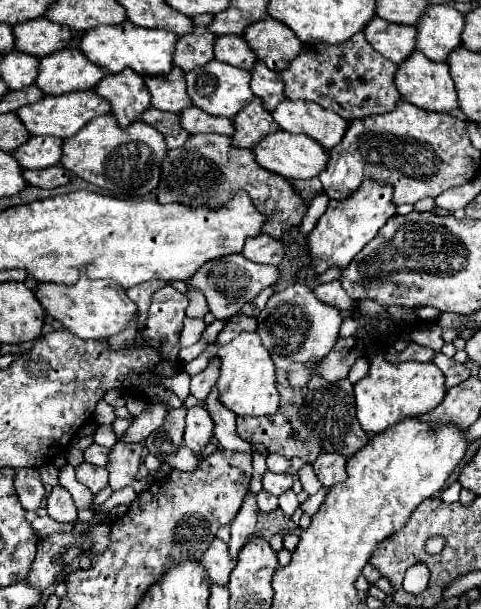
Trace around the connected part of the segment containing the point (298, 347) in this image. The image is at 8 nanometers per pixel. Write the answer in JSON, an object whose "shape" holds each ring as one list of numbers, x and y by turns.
{"shape":[[295,283,283,291,277,291,267,301,265,309,257,317,259,321,259,337,263,345,269,349,275,367,287,369,289,363,307,363,317,361,329,353,333,343,339,337,339,327,343,323,341,311,333,305,323,303,315,297,315,293,301,283]]}

